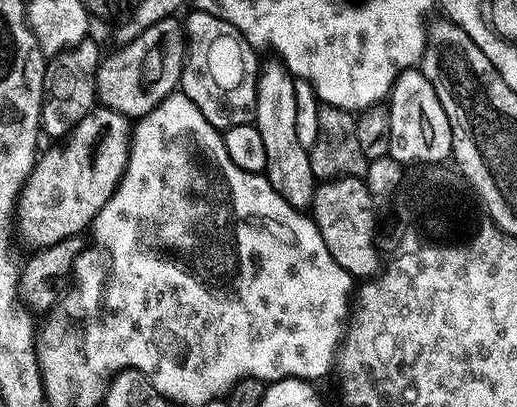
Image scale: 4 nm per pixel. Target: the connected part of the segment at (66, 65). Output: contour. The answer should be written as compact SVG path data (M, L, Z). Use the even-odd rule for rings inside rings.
M93 38L81 40L76 46L66 48L55 56L49 57L44 74L44 90L42 91L42 126L41 131L54 138L65 138L70 131L96 106L94 76L98 73L100 55L98 44Z

